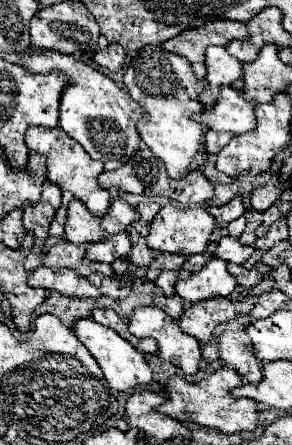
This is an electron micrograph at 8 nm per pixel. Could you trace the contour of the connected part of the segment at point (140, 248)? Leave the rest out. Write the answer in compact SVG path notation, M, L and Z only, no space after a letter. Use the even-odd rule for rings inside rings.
M141 238L137 244L131 246L131 254L129 254L129 260L135 264L135 266L149 266L149 262L153 260L153 250L145 244L145 238Z

